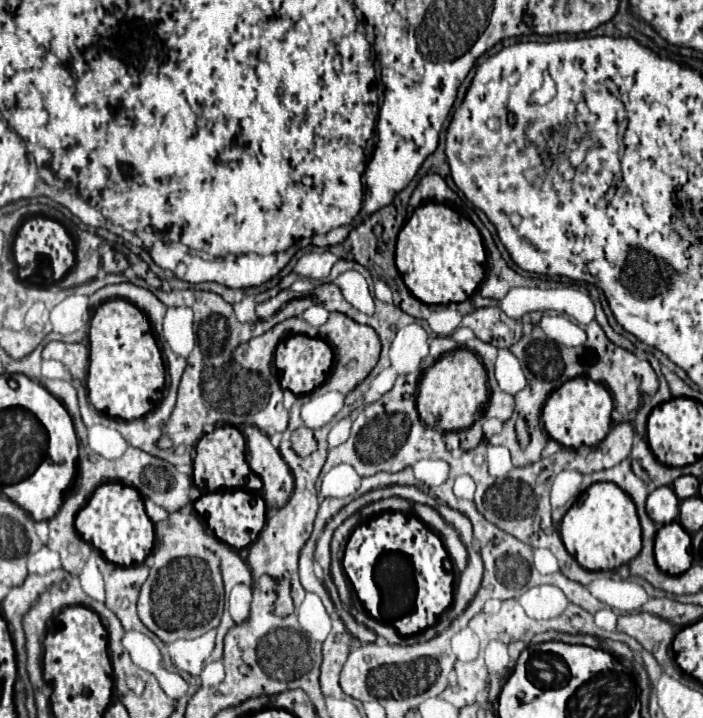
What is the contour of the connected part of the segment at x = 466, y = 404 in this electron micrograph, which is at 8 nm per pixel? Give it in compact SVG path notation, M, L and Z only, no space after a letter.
M458 348L454 352L444 354L432 368L422 374L418 384L416 408L420 418L440 430L464 430L472 426L482 416L482 406L488 400L488 386L486 386L486 370L480 364L478 356L468 348Z

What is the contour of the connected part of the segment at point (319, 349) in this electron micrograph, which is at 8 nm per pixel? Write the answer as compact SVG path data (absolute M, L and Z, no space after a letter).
M296 334L296 336L280 342L276 348L276 354L274 354L274 364L276 364L276 370L280 372L280 386L294 392L296 396L308 394L314 388L318 388L328 378L332 360L334 360L332 348L324 340L302 336L302 334Z

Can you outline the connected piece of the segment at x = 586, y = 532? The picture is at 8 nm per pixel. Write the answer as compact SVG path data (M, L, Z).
M612 482L592 484L566 512L560 524L560 536L568 554L584 570L616 570L628 564L642 548L642 532L636 506L626 492Z

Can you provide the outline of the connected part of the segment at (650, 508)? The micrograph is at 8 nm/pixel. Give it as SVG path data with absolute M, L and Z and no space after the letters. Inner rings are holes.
M670 486L656 488L646 500L646 512L656 526L674 522L678 516L678 506L680 506L680 500L676 498Z

